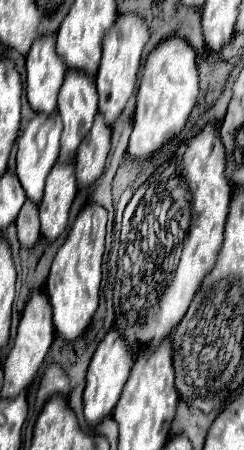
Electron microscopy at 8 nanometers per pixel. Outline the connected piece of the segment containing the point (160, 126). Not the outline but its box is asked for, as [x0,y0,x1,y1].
[127,38,199,160]

